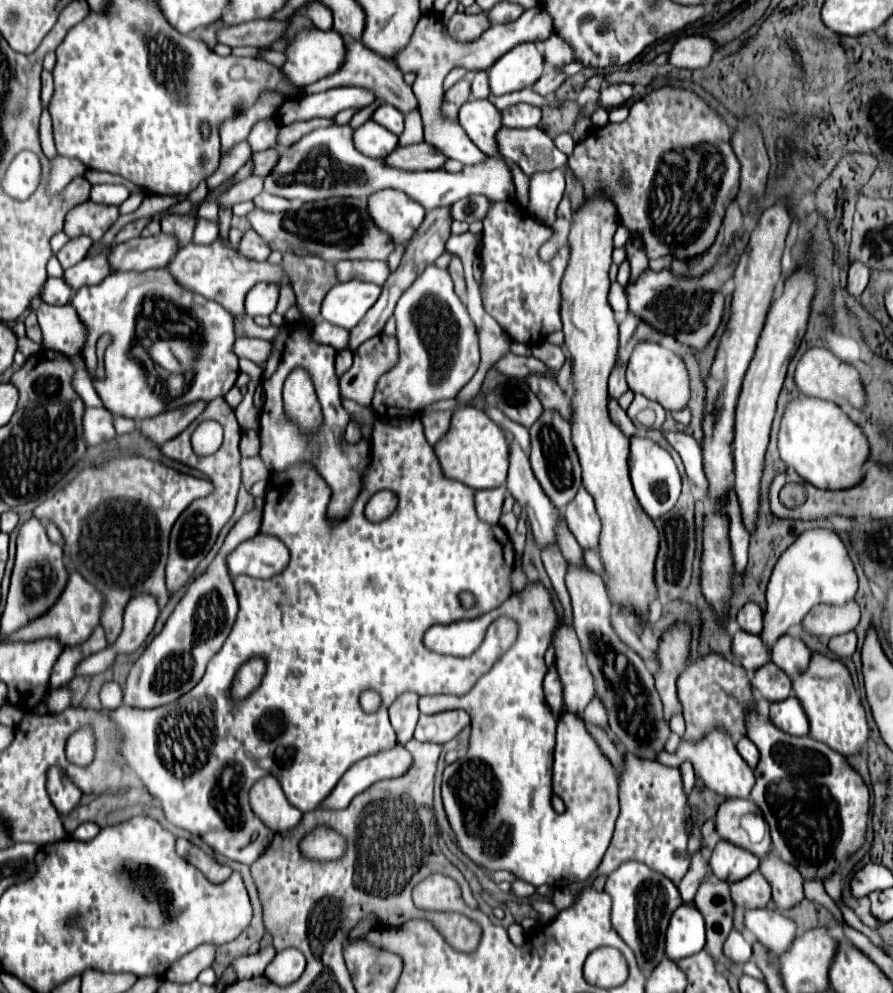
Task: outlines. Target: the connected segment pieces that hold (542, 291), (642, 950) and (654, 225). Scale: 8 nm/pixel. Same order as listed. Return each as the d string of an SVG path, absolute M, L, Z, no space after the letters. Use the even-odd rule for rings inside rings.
M504 200L504 202L490 202L488 214L484 218L484 234L482 234L482 248L480 248L480 260L482 260L482 282L484 282L484 308L486 312L506 330L506 334L522 344L538 344L542 336L548 336L552 332L562 330L560 322L560 280L568 268L570 260L570 246L562 246L556 256L550 262L544 262L538 254L540 246L546 244L552 238L552 228L534 220L530 214L526 214L516 200Z
M628 860L622 862L608 878L606 892L612 896L612 926L622 936L622 940L632 948L638 960L638 968L644 976L662 962L664 954L664 938L672 912L682 904L682 896L672 880L654 872L642 862ZM630 892L646 892L646 894L630 894Z
M662 88L662 90L656 90L652 94L648 94L646 98L634 102L630 106L630 114L624 122L620 124L606 124L604 128L594 128L592 134L588 134L586 140L578 142L576 148L574 148L574 154L568 158L568 168L572 170L574 178L578 178L584 186L584 196L586 198L592 198L592 196L604 196L604 198L610 198L618 210L618 216L620 216L620 222L624 228L630 230L630 234L638 236L644 244L644 250L646 250L646 256L648 260L654 260L654 258L662 258L662 256L672 256L680 262L688 262L688 260L694 260L698 256L702 256L704 252L710 250L710 246L714 244L716 236L718 236L718 230L722 226L722 220L724 220L724 214L726 214L726 208L730 206L730 202L734 200L736 192L738 192L738 178L740 178L740 164L736 160L736 154L732 152L732 146L730 146L730 132L728 132L728 126L722 118L718 118L706 104L702 98L698 98L696 94L688 92L688 90L674 90L674 88ZM620 174L628 174L630 178L630 190L620 190L620 186L616 184L616 176Z

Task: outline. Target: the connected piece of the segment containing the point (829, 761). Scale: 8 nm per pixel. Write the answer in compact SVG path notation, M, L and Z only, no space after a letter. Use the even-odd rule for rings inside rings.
M756 706L746 712L746 736L760 750L760 762L754 768L756 784L750 798L760 806L764 820L770 826L772 852L786 864L798 868L804 880L824 882L834 872L838 872L842 862L848 860L866 842L866 826L870 812L868 786L842 754L834 752L822 742L816 742L810 736L792 736L776 728L766 708L760 710L760 706Z

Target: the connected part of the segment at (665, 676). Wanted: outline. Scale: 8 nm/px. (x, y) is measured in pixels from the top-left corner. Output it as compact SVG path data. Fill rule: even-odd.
M674 626L662 638L662 644L658 648L660 668L658 668L658 672L654 672L654 678L656 678L656 688L660 692L660 698L664 702L666 720L670 720L670 716L674 712L680 712L680 702L676 696L676 678L678 678L680 670L686 666L688 644L690 644L688 628Z

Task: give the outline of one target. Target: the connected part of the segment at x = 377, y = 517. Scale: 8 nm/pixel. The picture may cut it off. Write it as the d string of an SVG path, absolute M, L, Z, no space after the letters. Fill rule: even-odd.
M382 490L370 498L365 507L365 516L372 522L380 522L396 510L396 504L398 504L396 494L390 490Z

